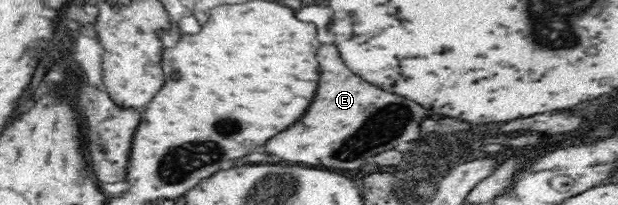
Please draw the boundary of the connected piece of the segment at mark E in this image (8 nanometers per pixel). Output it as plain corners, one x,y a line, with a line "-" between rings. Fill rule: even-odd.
321,45
317,61
321,79
315,101
311,101
303,119
263,145
269,155
313,167
357,169
367,163
369,157
419,137
419,123
429,115
423,106
353,75
341,61
335,45

